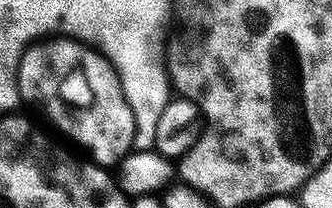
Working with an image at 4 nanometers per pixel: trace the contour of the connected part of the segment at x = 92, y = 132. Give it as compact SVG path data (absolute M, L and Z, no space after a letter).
M44 39L23 52L17 75L19 96L24 102L43 109L43 113L64 133L72 137L81 148L87 149L86 156L100 167L115 167L130 152L135 143L133 111L121 91L117 71L102 53L74 39Z

